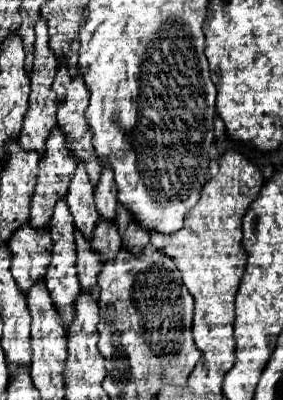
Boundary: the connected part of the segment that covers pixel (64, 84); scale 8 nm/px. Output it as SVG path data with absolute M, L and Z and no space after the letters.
M61 61L61 63L63 63L63 67L59 67L55 83L53 83L53 91L57 93L57 123L59 123L59 129L63 131L65 139L67 139L67 149L71 151L75 161L81 161L85 165L85 171L89 173L89 179L91 179L93 187L97 187L99 175L101 175L101 163L95 157L95 149L91 145L91 131L89 131L87 119L85 119L85 109L87 109L89 93L87 93L87 87L83 85L83 79L81 77L71 79L65 61Z

